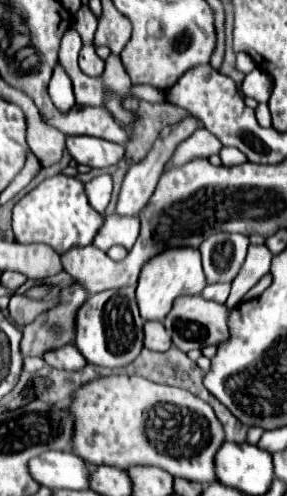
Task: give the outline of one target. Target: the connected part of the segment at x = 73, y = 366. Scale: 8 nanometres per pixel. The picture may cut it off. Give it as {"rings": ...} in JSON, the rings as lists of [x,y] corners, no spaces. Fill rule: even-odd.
{"rings":[[[67,344],[55,352],[47,352],[43,356],[43,360],[53,366],[53,368],[59,368],[59,370],[79,370],[87,364],[87,360],[83,360],[81,352],[73,346],[73,344]]]}

